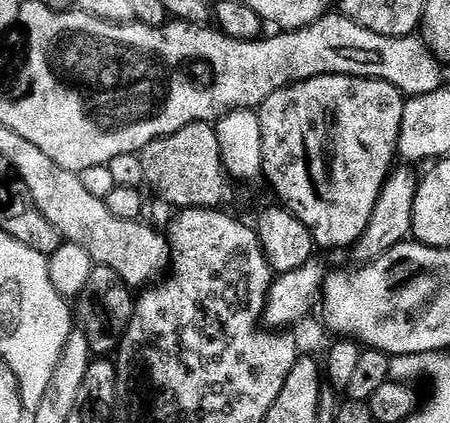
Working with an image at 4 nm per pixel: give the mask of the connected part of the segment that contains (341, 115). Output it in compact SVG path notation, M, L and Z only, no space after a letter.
M346 73L344 75L326 75L320 80L321 87L329 95L337 95L332 99L331 96L325 95L321 99L321 119L313 119L309 123L309 127L305 123L301 123L297 127L297 139L301 143L305 143L305 159L301 155L297 155L301 151L301 147L297 143L293 143L289 147L289 151L293 155L277 155L277 143L273 137L266 138L263 145L263 157L265 158L265 167L278 167L279 170L273 175L273 187L277 190L280 206L284 207L286 211L290 211L298 221L306 227L311 233L314 244L318 248L321 247L345 247L345 249L352 248L359 237L363 237L363 229L367 229L367 221L371 221L371 213L375 209L375 201L381 192L381 186L384 185L385 179L388 177L391 164L389 158L392 155L398 154L397 139L401 136L401 122L403 121L403 109L405 108L405 99L402 92L398 91L389 83L384 83L382 79L371 79L368 77L361 77L362 79L352 79L352 74Z

